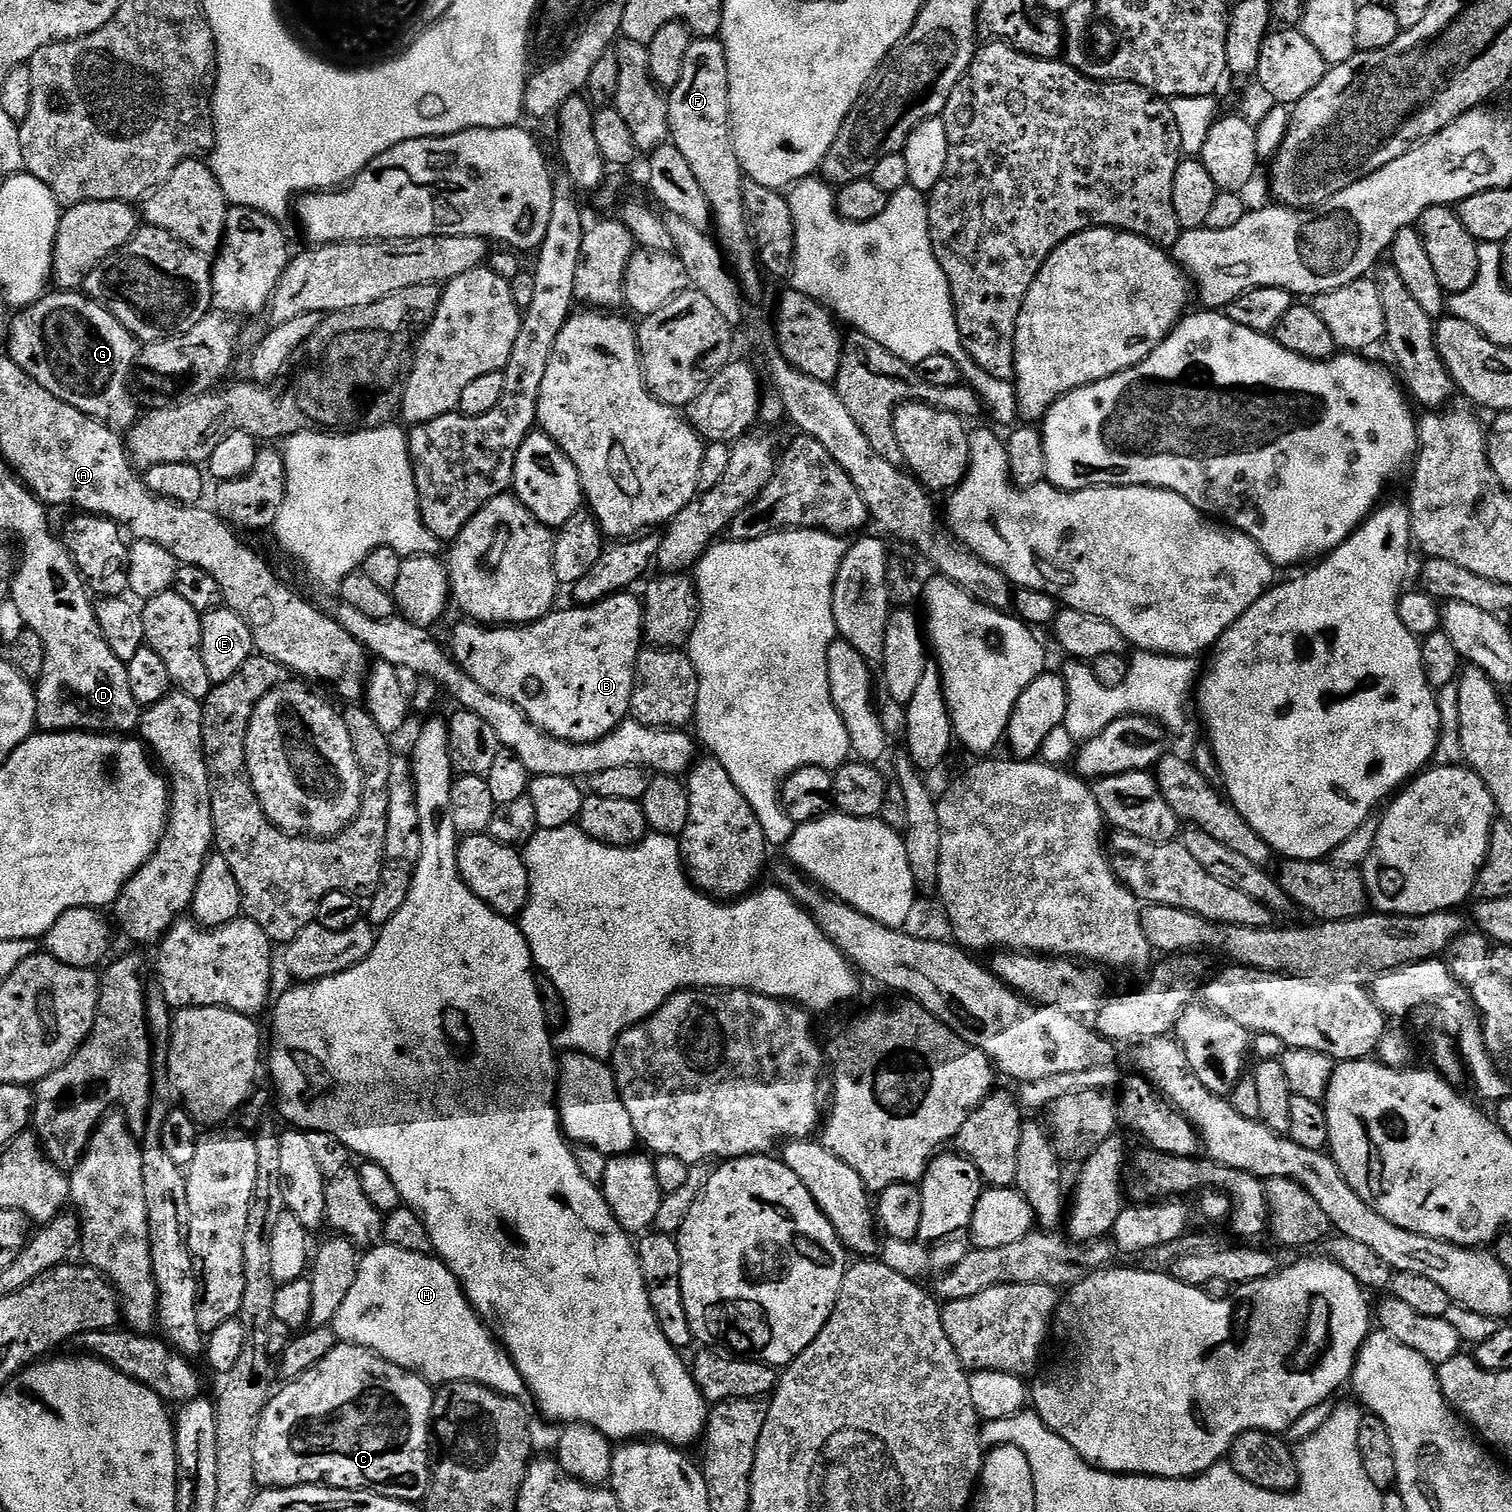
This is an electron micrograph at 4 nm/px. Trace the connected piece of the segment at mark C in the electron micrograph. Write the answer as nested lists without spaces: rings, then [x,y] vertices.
[[[337,1343],[334,1350],[330,1350],[330,1354],[326,1354],[326,1358],[322,1358],[316,1363],[310,1370],[306,1370],[296,1380],[287,1381],[283,1385],[284,1389],[280,1393],[278,1391],[271,1397],[268,1404],[261,1412],[261,1420],[258,1422],[256,1441],[254,1442],[254,1454],[252,1455],[252,1470],[254,1473],[254,1480],[257,1485],[263,1486],[265,1489],[269,1488],[298,1488],[302,1484],[319,1484],[321,1486],[327,1486],[329,1488],[344,1488],[347,1492],[358,1492],[361,1490],[367,1490],[375,1495],[384,1496],[388,1500],[403,1500],[405,1502],[420,1502],[424,1497],[428,1495],[428,1482],[430,1479],[430,1459],[428,1460],[428,1440],[430,1444],[430,1433],[434,1428],[434,1411],[432,1412],[432,1392],[434,1392],[433,1385],[430,1385],[423,1379],[423,1377],[417,1375],[415,1372],[404,1371],[399,1366],[391,1364],[388,1360],[376,1356],[375,1353],[369,1352],[365,1348],[360,1348],[356,1344]]]

